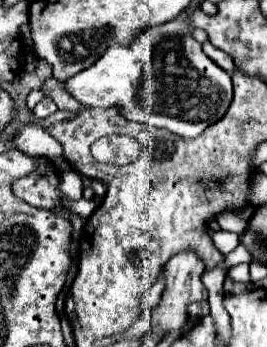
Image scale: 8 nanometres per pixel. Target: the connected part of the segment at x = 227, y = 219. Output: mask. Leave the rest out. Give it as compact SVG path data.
M224 212L216 220L223 230L237 234L243 234L243 230L247 230L247 220L237 217L233 212Z

